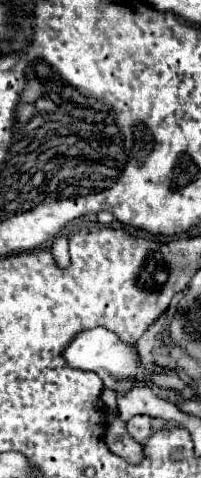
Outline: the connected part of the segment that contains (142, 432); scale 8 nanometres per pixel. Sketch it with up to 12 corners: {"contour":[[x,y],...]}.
{"contour":[[145,414],[127,422],[131,438],[143,442],[151,434],[151,418]]}

